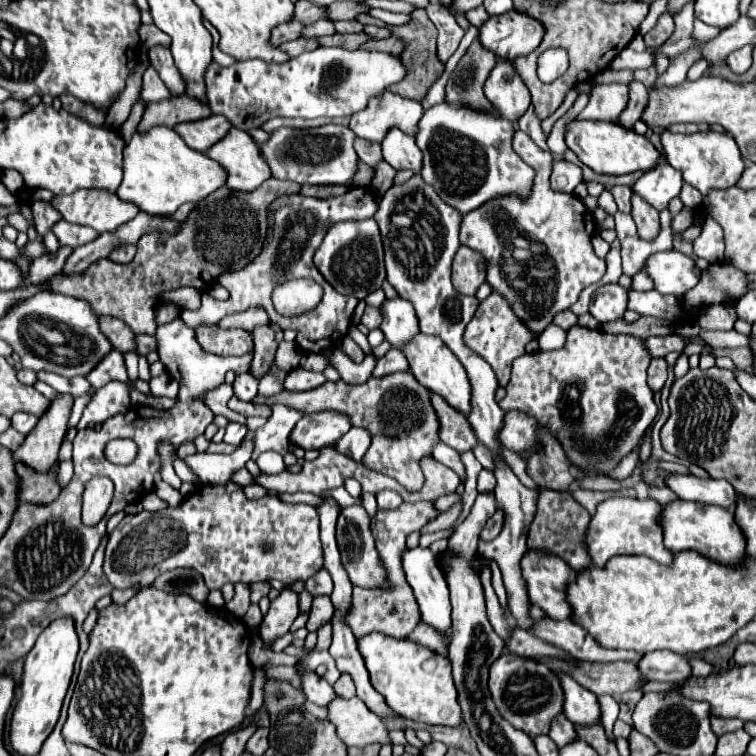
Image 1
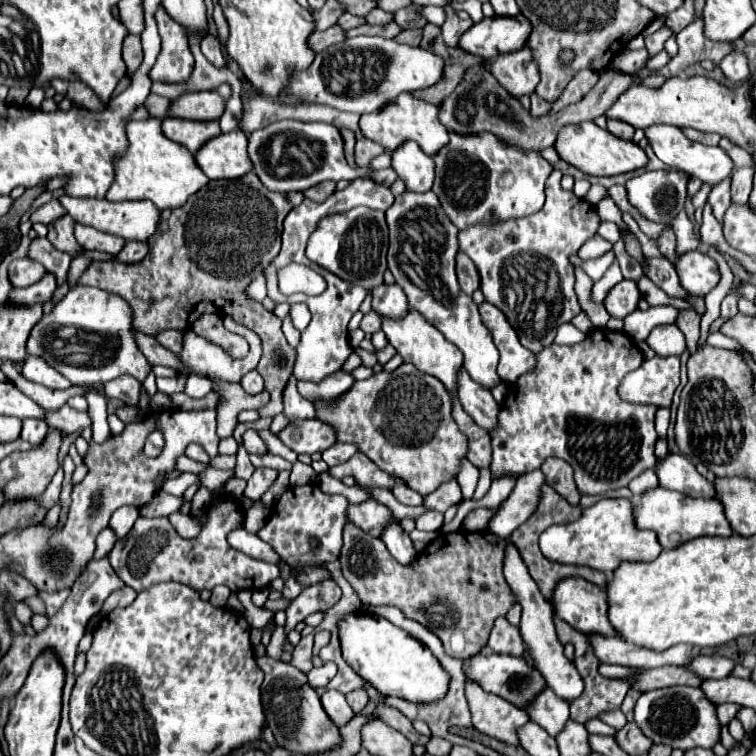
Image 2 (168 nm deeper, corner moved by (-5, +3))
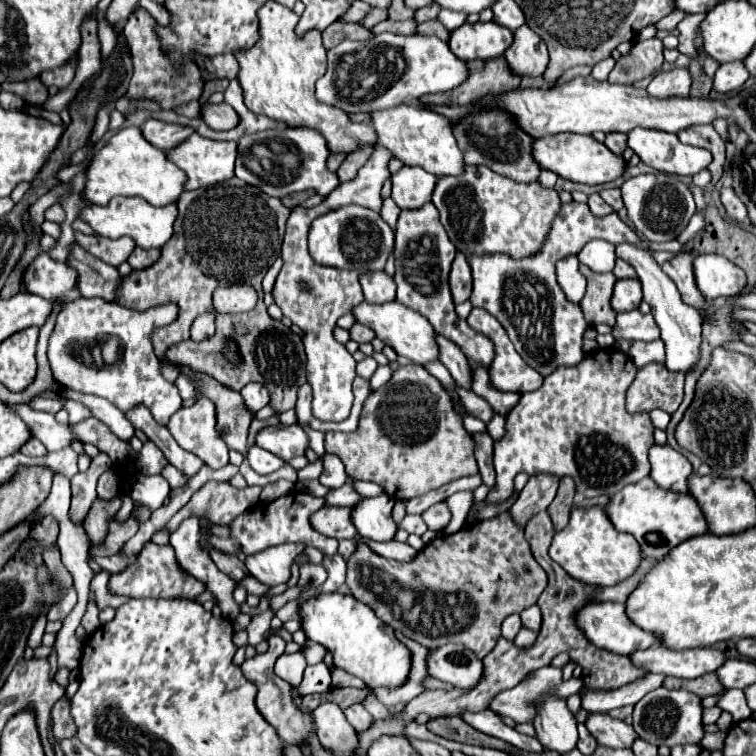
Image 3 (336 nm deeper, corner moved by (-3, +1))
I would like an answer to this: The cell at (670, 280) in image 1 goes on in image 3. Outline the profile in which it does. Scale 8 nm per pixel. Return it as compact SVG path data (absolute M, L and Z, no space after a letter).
M699 254L693 258L693 272L699 292L711 300L717 296L739 294L745 286L745 272L717 254Z

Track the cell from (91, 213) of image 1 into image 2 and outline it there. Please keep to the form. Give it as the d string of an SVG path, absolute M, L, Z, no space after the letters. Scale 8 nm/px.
M61 196L59 198L61 206L69 212L69 216L85 226L91 226L101 232L109 232L115 236L121 236L125 240L139 240L147 242L151 234L157 230L159 222L159 210L155 208L153 202L147 200L125 200L125 202L109 202L109 200L93 200L93 198L71 198L71 196Z

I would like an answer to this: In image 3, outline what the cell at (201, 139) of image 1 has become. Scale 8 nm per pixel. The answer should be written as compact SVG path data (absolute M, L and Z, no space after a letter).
M147 120L143 126L143 136L161 150L173 150L181 142L185 142L195 130L191 126L179 126L179 124L167 124L159 120Z

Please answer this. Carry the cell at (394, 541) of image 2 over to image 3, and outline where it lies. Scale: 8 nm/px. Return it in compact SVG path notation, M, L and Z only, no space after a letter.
M385 494L377 498L363 498L353 510L353 524L359 536L375 542L393 540L397 532L397 524L391 518L393 504L395 500Z

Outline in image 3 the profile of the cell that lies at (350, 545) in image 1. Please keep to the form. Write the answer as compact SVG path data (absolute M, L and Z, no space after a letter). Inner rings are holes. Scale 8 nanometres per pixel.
M499 514L491 520L483 520L479 524L461 528L451 536L439 536L429 542L411 562L395 562L375 554L367 544L357 542L353 554L347 558L347 586L351 594L367 604L385 624L393 630L403 632L407 638L417 640L427 650L437 650L447 642L463 644L465 648L473 650L477 656L485 656L493 650L495 640L501 634L501 624L509 614L523 612L525 608L537 604L537 598L547 586L547 574L543 568L533 560L529 552L529 544L523 538L523 530L517 528L509 514ZM423 592L437 592L439 608L441 610L423 610L421 608L421 594Z

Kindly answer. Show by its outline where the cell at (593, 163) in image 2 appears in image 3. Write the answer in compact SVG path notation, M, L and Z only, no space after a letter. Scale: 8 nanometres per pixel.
M561 132L553 136L543 136L533 144L533 158L537 160L537 164L541 164L541 168L553 170L559 176L579 184L605 184L617 180L627 170L627 160L623 156L613 154L609 148L605 148L605 144L597 142L589 134L577 136L577 134Z

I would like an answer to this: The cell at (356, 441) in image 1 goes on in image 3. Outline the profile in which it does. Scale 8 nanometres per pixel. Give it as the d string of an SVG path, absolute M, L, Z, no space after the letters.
M323 454L323 472L319 476L319 482L327 488L339 488L347 482L347 472L343 462L335 454Z

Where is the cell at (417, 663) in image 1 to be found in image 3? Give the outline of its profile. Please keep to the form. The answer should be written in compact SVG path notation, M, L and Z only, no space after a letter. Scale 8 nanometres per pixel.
M337 592L321 594L301 606L301 616L301 628L307 638L323 644L331 652L335 666L361 678L371 690L399 688L409 678L413 666L411 650L397 640L391 626L381 622L369 606L361 604L353 596Z

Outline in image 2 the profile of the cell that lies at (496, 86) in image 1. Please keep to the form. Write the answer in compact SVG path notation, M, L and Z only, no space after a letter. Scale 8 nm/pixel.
M527 44L517 52L495 58L491 62L491 74L515 98L535 92L539 84L539 66L531 58L531 48Z

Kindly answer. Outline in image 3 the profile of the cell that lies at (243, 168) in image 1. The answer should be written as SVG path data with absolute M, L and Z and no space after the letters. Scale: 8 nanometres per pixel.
M197 132L185 140L185 144L179 144L175 150L165 152L181 170L187 174L187 190L195 190L201 186L217 184L223 180L229 180L235 176L235 160L237 160L237 142L217 142L199 136Z

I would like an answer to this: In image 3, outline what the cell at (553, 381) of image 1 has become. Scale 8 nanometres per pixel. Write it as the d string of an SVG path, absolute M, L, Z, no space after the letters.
M599 348L591 354L585 354L583 360L575 366L557 366L539 390L523 392L517 406L507 414L505 434L501 440L495 440L493 456L495 456L495 470L497 480L495 486L489 490L485 502L487 504L503 504L513 496L513 478L519 472L527 474L555 474L555 476L571 476L575 488L585 498L593 496L613 496L621 488L639 482L641 478L649 476L649 458L647 452L655 444L653 440L653 424L649 414L627 414L625 412L625 388L633 382L637 374L635 362L617 350Z

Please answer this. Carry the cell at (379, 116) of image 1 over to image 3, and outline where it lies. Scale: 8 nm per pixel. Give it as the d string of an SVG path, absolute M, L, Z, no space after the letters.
M401 104L391 110L371 112L371 126L377 134L377 144L387 148L403 164L423 166L427 172L435 174L437 178L449 174L455 176L465 166L461 150L457 148L455 136L449 128L449 120L443 114L429 110L421 104Z

